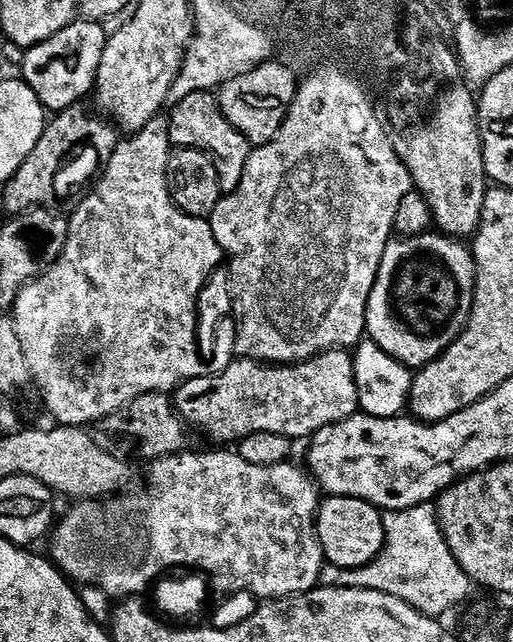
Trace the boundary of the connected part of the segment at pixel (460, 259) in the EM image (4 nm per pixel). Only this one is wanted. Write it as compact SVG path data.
M424 230L421 236L408 236L405 240L389 240L382 254L380 269L368 299L367 335L371 343L405 364L409 370L419 370L436 360L464 332L464 327L473 319L474 305L478 299L476 282L476 258L471 247L459 239Z

